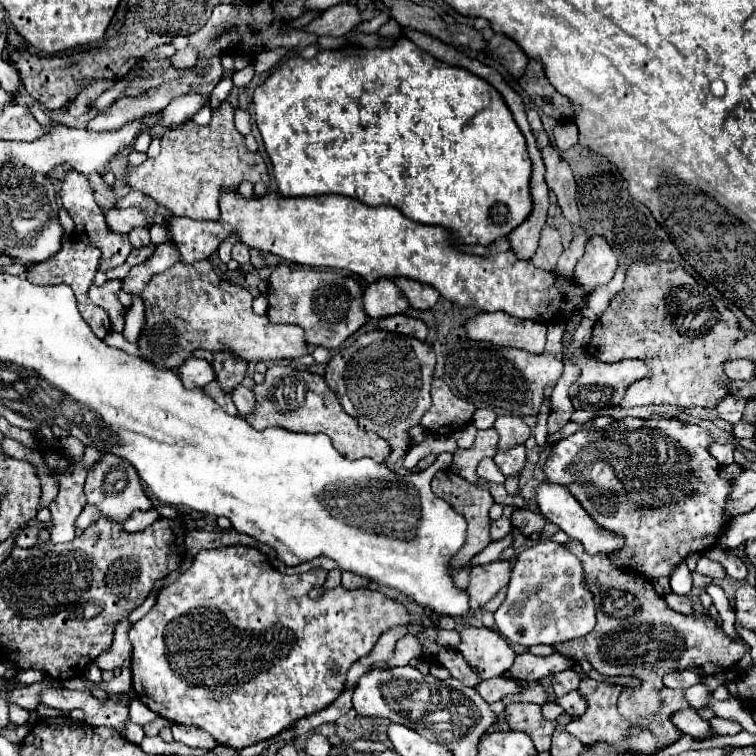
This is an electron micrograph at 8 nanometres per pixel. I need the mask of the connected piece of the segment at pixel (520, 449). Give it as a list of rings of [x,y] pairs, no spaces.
[[[524,444],[512,446],[508,450],[498,450],[498,454],[494,456],[494,462],[504,472],[504,476],[520,472],[524,468],[524,462],[526,462],[526,448],[524,448]]]

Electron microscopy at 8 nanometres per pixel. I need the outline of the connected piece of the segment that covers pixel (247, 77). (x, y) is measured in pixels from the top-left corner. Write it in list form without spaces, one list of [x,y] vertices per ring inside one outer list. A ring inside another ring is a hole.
[[[248,65],[242,70],[236,71],[232,77],[233,84],[237,87],[244,87],[254,77],[255,72],[252,65]]]

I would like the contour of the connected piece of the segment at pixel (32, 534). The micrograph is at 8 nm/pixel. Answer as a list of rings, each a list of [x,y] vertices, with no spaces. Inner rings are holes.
[[[24,528],[16,538],[14,538],[14,548],[20,546],[20,548],[28,548],[36,542],[36,534],[38,534],[38,528]]]

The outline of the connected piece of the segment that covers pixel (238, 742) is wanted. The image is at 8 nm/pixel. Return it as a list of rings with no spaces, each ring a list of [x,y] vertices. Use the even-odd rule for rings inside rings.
[[[228,546],[228,548],[216,548],[216,550],[200,550],[194,556],[192,566],[188,570],[184,570],[174,584],[162,586],[156,596],[156,604],[150,608],[150,612],[142,620],[134,622],[134,626],[130,628],[128,638],[132,644],[132,666],[130,666],[132,668],[132,686],[134,686],[138,700],[144,702],[156,714],[160,714],[162,718],[166,718],[174,724],[202,728],[216,742],[220,742],[222,746],[230,746],[230,748],[246,748],[246,746],[258,744],[258,742],[266,742],[268,738],[274,738],[280,732],[292,728],[294,722],[298,722],[300,718],[306,718],[306,716],[330,706],[342,692],[342,686],[346,680],[346,670],[350,668],[350,664],[368,656],[372,652],[374,644],[378,642],[378,638],[386,630],[390,630],[394,626],[408,626],[410,614],[398,600],[388,598],[386,594],[382,594],[378,590],[366,590],[366,588],[358,588],[358,590],[334,588],[334,590],[324,590],[324,594],[320,598],[310,598],[310,590],[322,588],[324,580],[326,580],[326,570],[322,570],[322,568],[316,568],[316,570],[310,570],[310,572],[298,574],[298,576],[282,574],[270,564],[270,560],[258,548],[252,548],[252,546]]]

